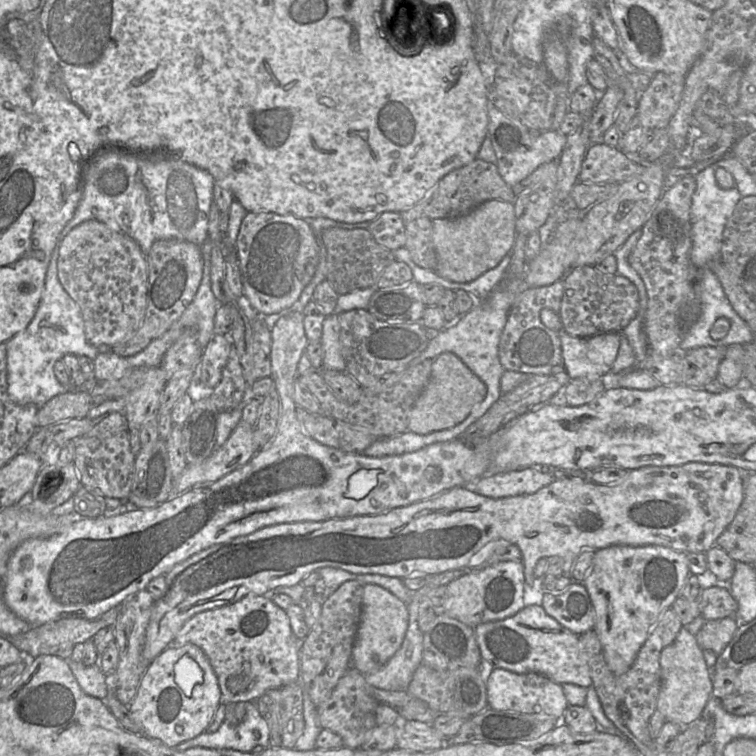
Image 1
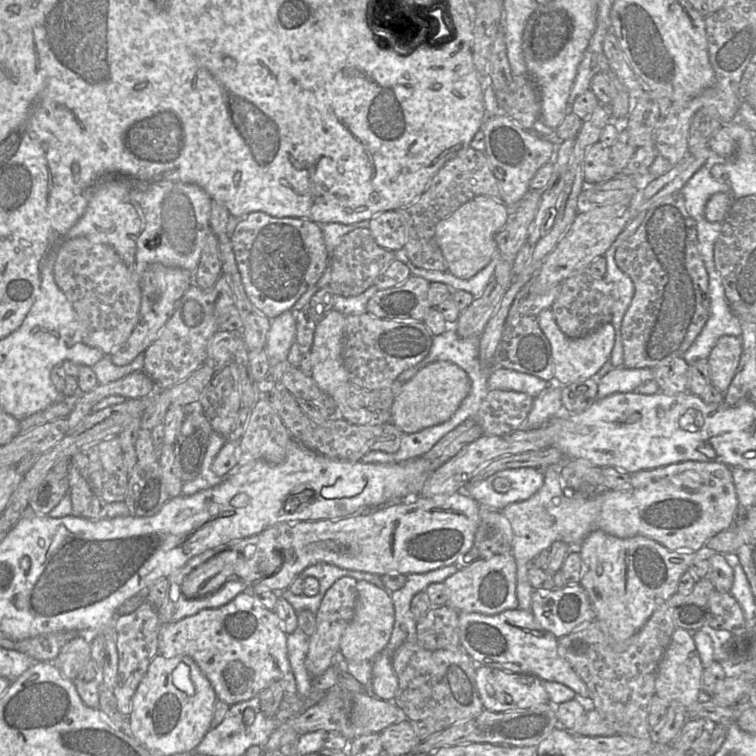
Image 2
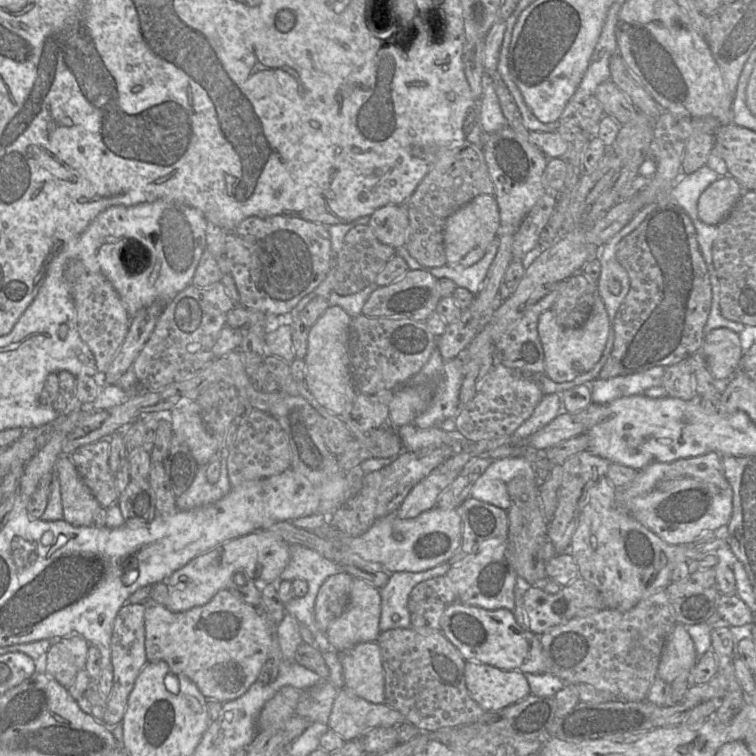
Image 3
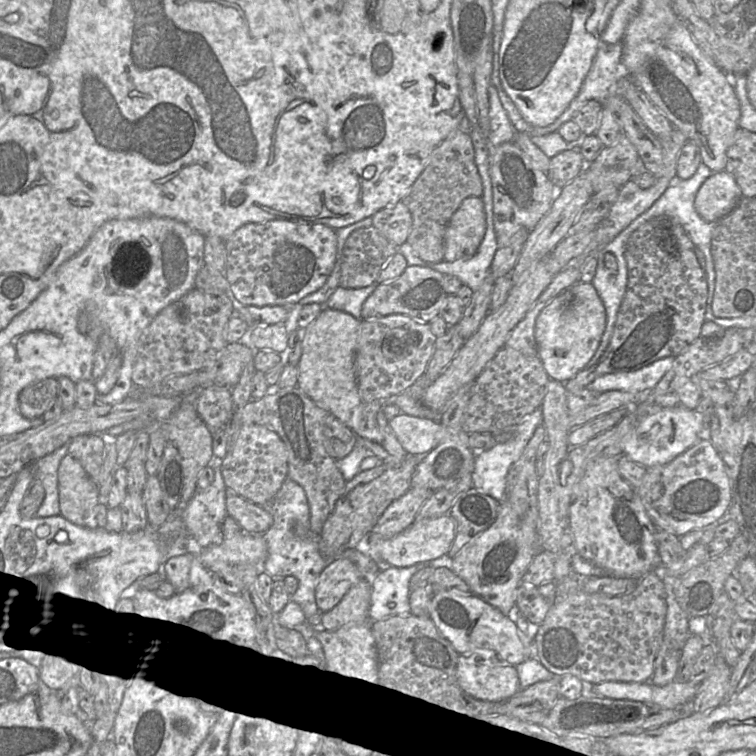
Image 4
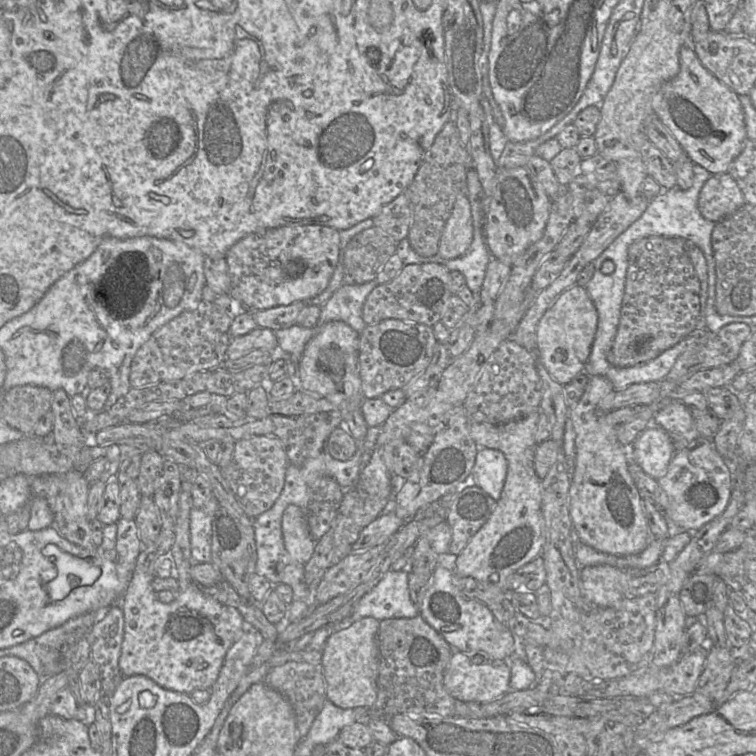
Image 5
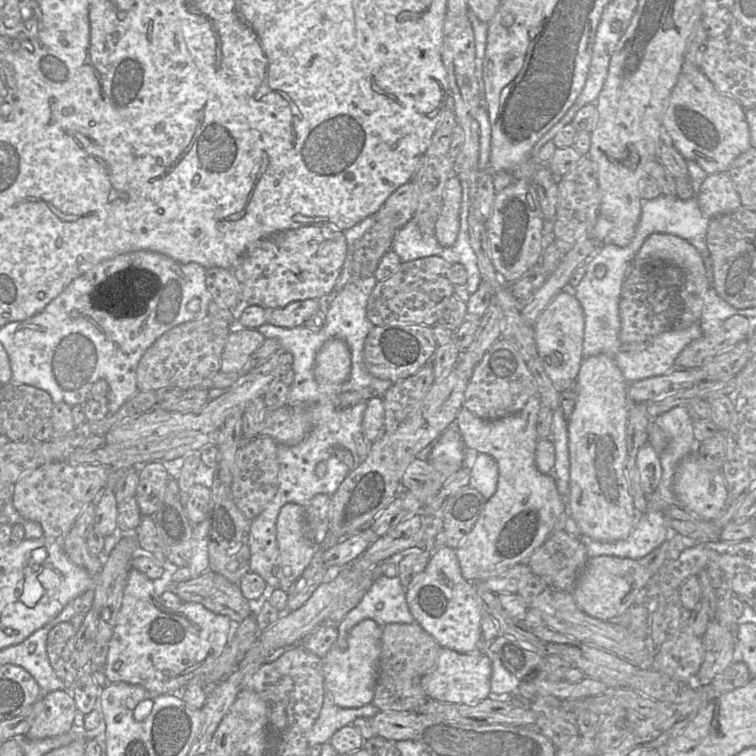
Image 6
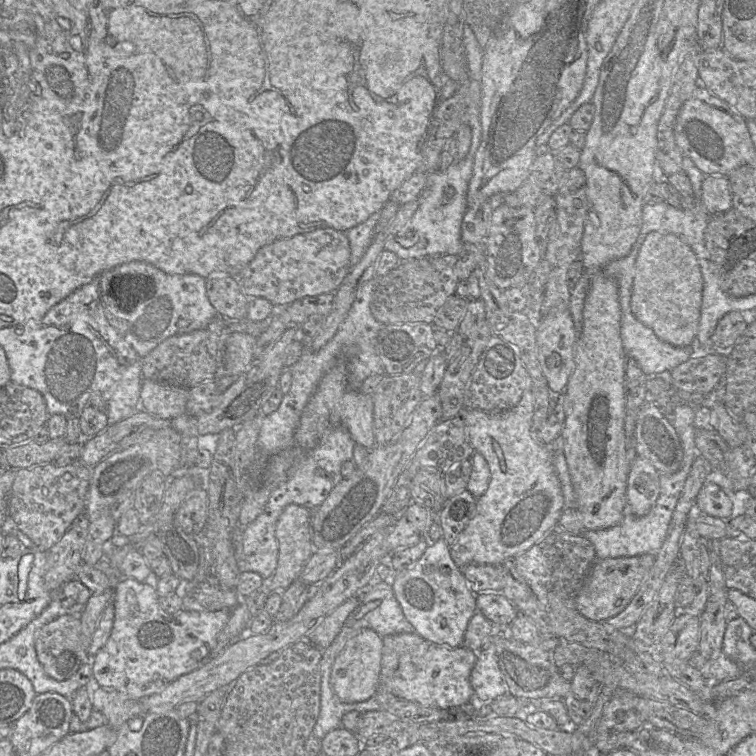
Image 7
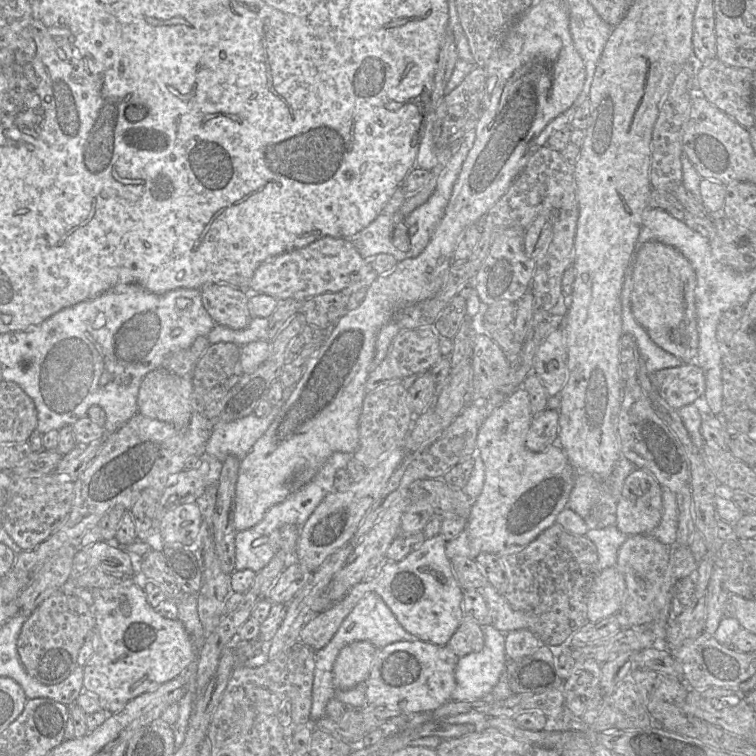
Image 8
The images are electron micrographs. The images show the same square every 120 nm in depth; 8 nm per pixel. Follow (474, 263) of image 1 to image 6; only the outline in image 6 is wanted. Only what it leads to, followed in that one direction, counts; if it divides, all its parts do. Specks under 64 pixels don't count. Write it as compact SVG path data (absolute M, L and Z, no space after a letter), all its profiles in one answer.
M455 175L446 182L443 206L435 227L435 237L443 247L452 246L457 239L461 201L462 187L459 178Z

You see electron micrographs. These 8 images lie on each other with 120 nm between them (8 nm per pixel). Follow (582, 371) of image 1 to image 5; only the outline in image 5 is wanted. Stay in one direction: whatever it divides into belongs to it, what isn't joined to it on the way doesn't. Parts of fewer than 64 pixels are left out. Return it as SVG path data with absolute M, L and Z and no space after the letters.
M574 285L564 291L544 313L536 330L536 353L550 377L564 386L580 374L589 357L598 323L598 314L587 290Z

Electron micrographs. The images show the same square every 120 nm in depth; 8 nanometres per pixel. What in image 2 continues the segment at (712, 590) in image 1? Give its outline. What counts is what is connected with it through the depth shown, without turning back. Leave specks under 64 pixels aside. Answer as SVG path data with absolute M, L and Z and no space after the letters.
M713 590L708 601L706 625L714 629L733 630L745 625L743 610L730 592Z

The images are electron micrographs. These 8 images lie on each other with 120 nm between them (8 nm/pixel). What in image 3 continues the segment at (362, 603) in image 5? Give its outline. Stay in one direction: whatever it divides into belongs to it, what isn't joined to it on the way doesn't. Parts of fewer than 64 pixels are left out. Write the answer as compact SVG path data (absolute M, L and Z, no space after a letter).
M445 562L422 572L394 572L387 584L379 589L381 596L380 631L411 627L408 599L412 589L431 578L445 576L450 569Z

